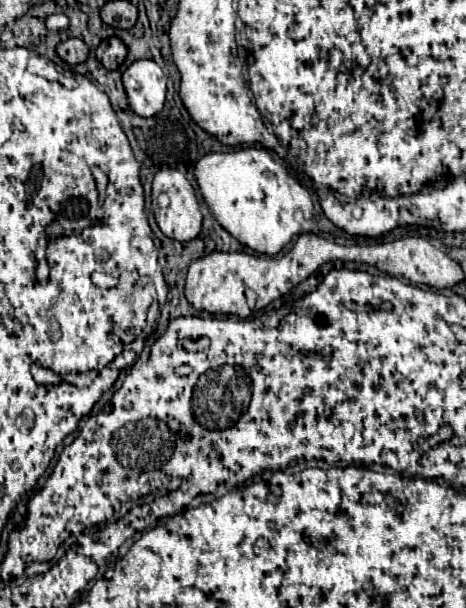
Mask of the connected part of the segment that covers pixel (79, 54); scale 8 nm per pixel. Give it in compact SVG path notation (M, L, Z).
M67 39L57 45L57 55L69 65L83 63L87 59L87 53L89 53L89 49L81 39Z

